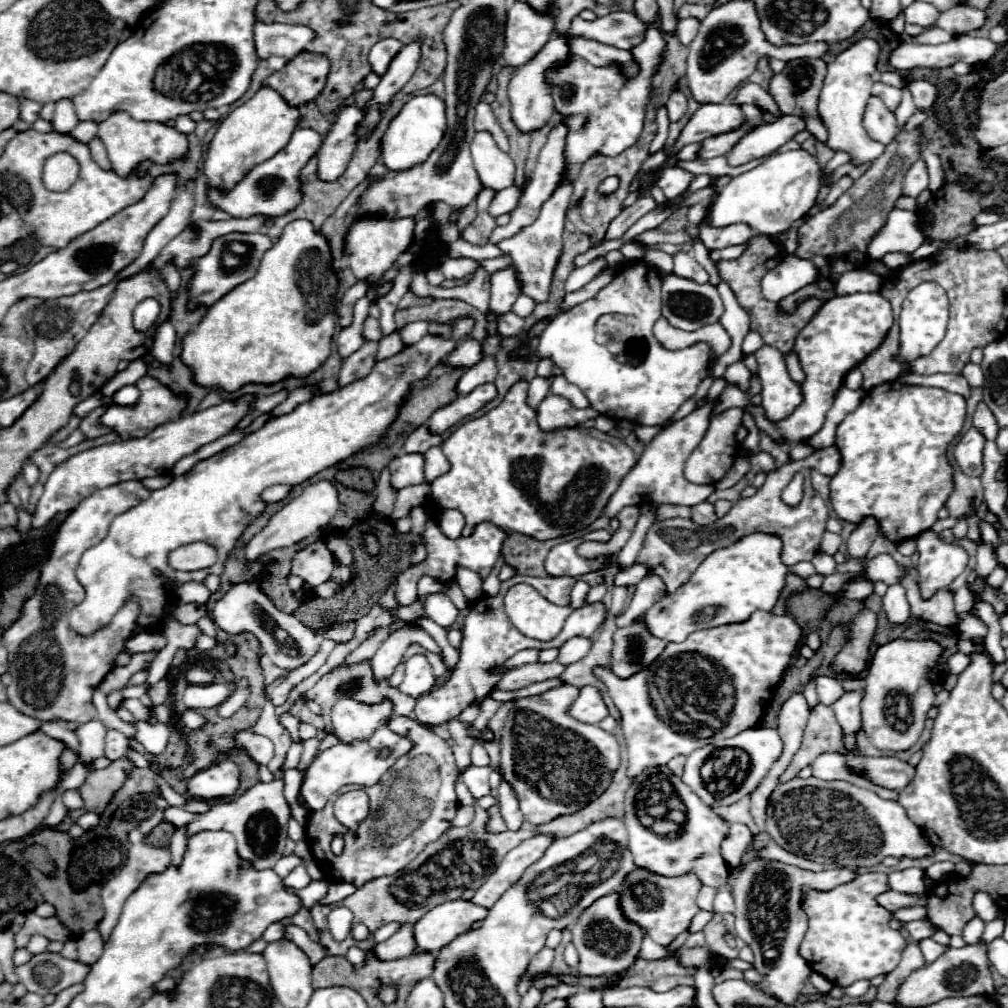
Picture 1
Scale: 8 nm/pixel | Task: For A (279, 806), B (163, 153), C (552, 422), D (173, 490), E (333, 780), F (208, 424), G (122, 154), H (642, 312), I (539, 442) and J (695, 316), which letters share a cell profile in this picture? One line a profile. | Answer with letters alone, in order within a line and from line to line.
A
B G
C
D
E
F
H
I
J

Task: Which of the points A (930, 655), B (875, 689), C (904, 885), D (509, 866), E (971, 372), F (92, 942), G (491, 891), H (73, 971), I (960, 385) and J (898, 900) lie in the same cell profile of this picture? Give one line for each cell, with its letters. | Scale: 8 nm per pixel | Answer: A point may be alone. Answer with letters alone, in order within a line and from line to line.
A B
C
D G
E
F
H
I
J

